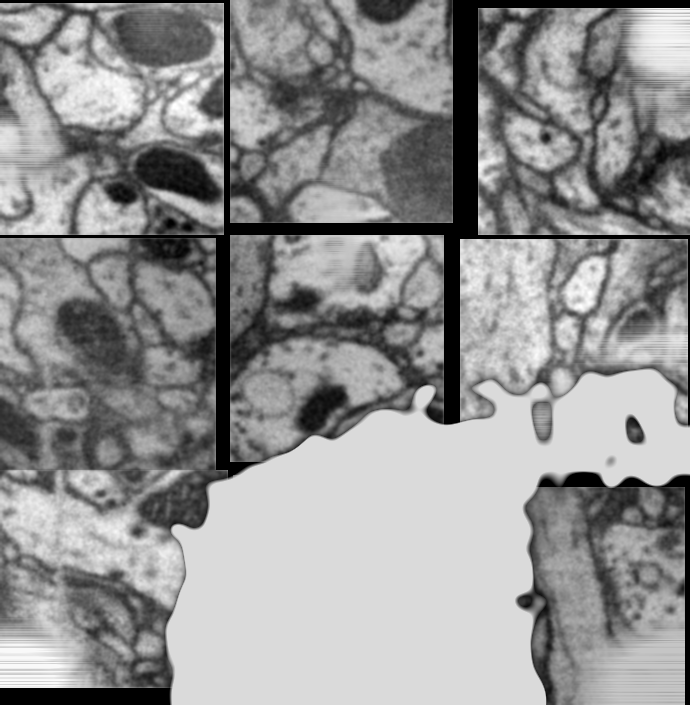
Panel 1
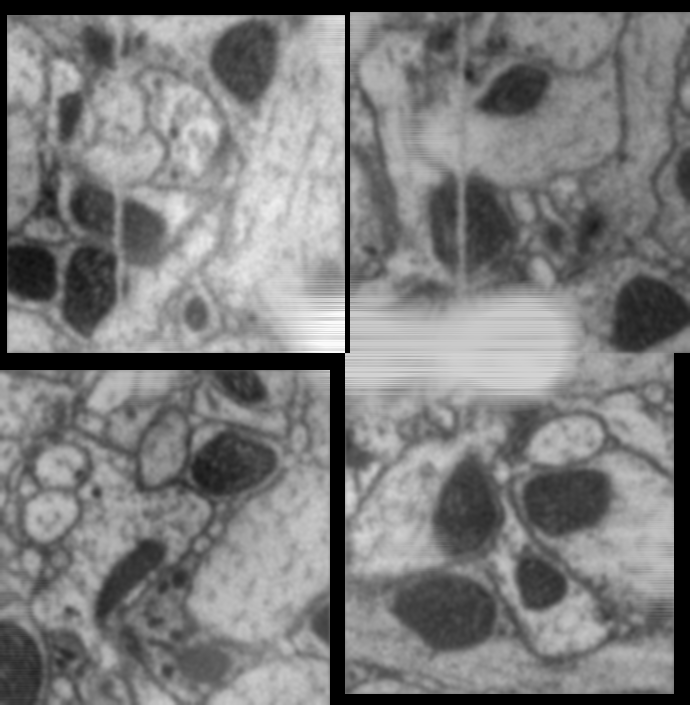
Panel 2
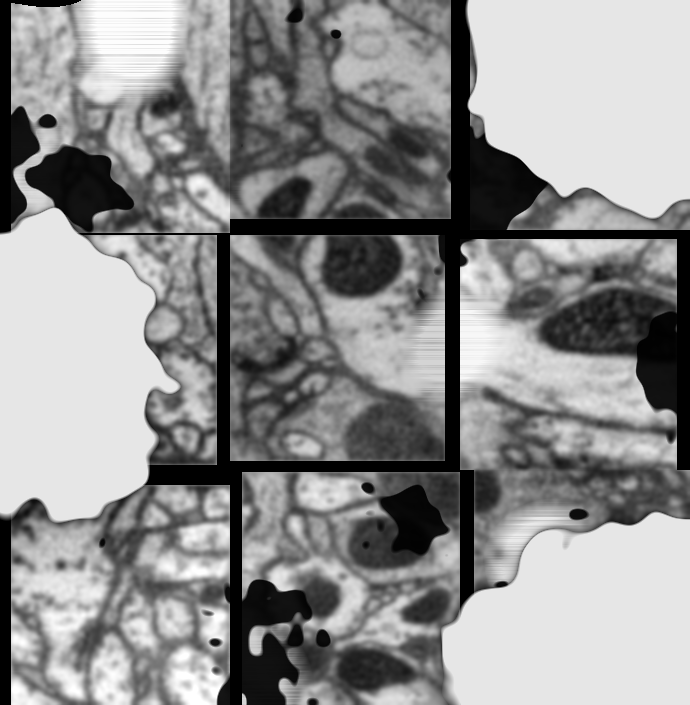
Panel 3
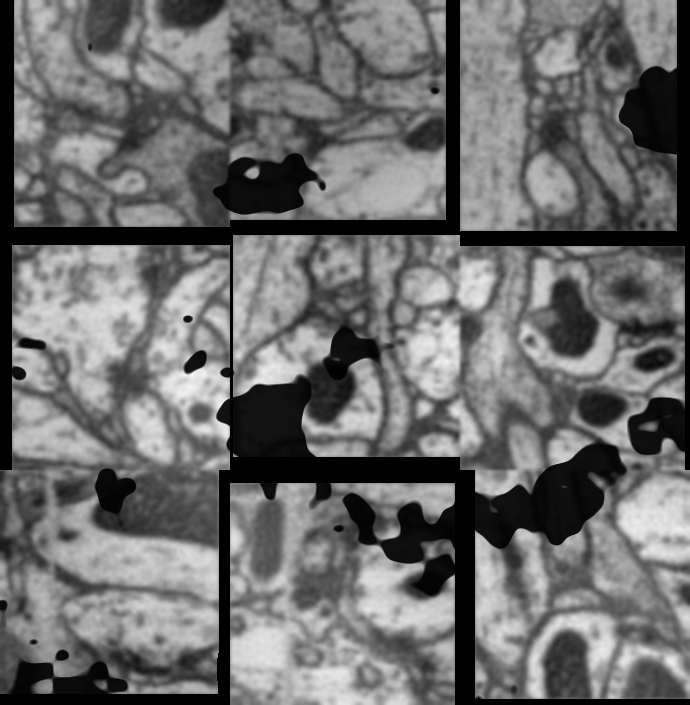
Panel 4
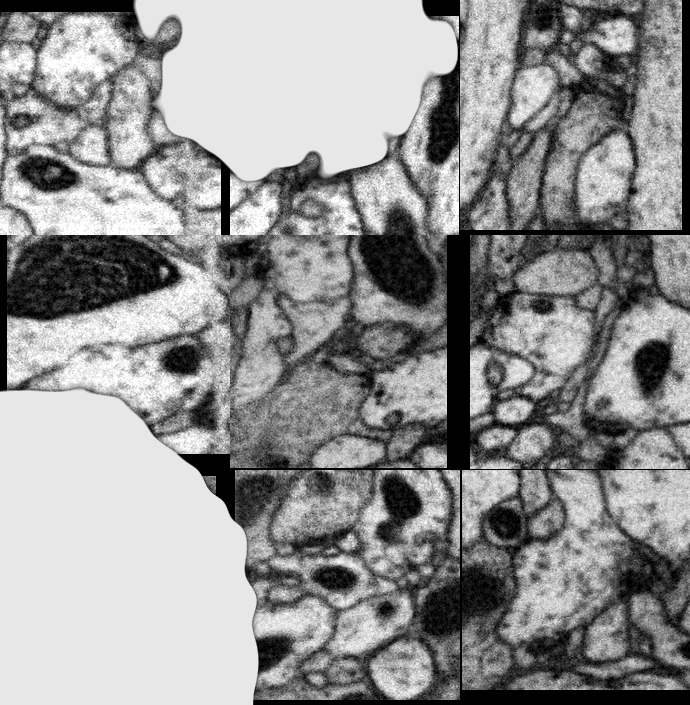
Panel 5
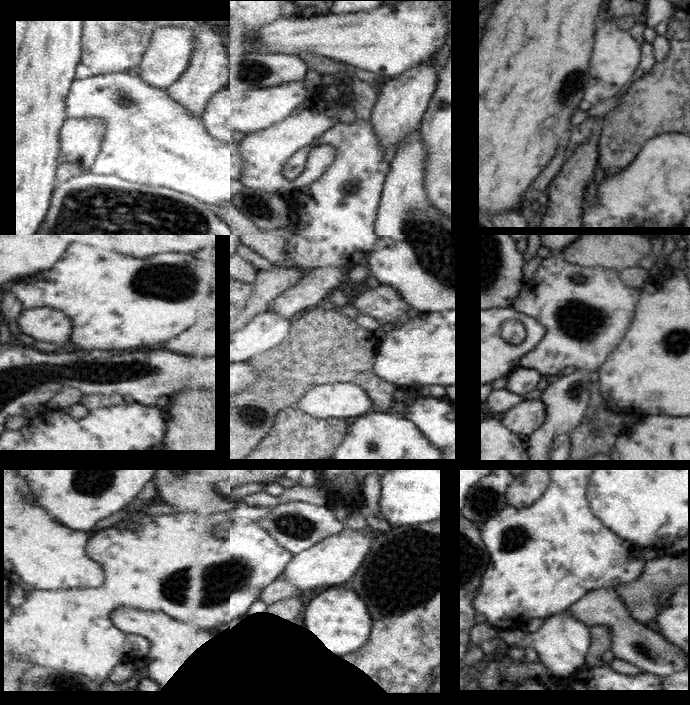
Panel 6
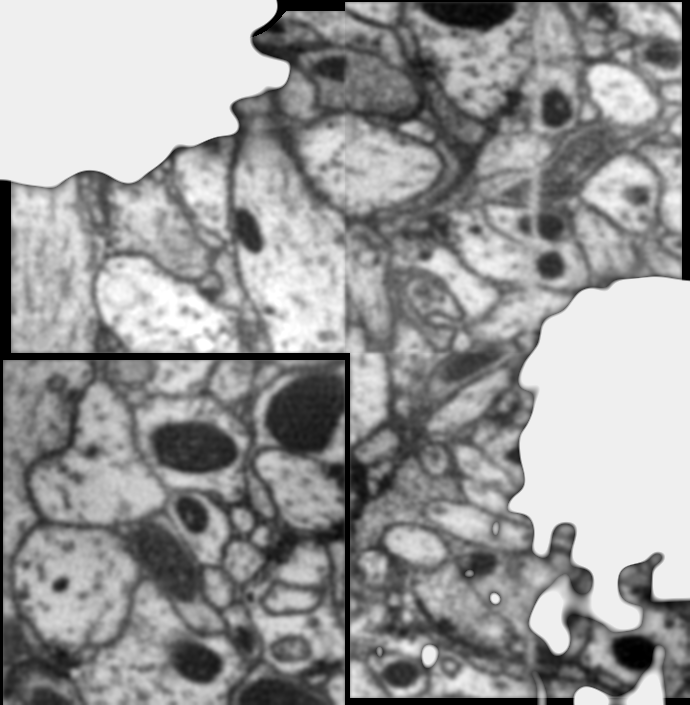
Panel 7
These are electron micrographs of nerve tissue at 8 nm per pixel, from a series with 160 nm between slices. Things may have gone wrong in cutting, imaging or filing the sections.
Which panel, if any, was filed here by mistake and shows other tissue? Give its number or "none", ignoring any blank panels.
2

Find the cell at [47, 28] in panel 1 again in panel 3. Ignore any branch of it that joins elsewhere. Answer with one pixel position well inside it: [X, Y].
[225, 536]

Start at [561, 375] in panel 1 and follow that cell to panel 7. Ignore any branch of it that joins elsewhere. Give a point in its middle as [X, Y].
[167, 320]

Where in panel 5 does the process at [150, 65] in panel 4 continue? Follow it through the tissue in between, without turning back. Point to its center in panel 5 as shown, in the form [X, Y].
[314, 324]

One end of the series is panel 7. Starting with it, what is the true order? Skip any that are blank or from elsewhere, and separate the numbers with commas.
7, 6, 5, 4, 3, 1

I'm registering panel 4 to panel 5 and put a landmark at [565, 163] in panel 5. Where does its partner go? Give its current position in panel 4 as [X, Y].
[595, 188]

